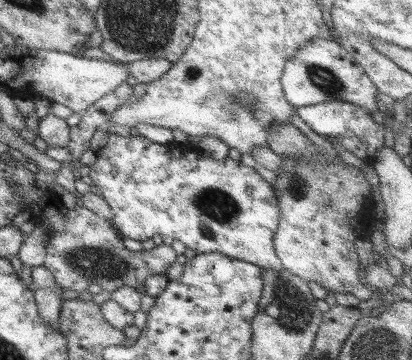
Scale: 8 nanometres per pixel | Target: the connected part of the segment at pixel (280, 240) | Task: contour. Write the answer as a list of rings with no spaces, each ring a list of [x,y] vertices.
[[[320,147],[314,149],[310,155],[302,157],[292,157],[292,155],[278,155],[280,157],[280,167],[276,173],[276,179],[270,183],[272,193],[276,197],[278,205],[278,225],[272,235],[272,249],[282,263],[282,269],[290,271],[292,275],[300,277],[302,281],[314,281],[322,285],[328,293],[350,293],[358,297],[360,301],[368,299],[368,289],[366,285],[360,285],[356,279],[356,269],[358,269],[358,257],[354,253],[354,233],[348,229],[356,225],[356,217],[360,215],[360,209],[364,207],[366,197],[370,197],[370,185],[362,171],[358,167],[346,165],[340,159],[330,161],[326,153],[320,151]]]

